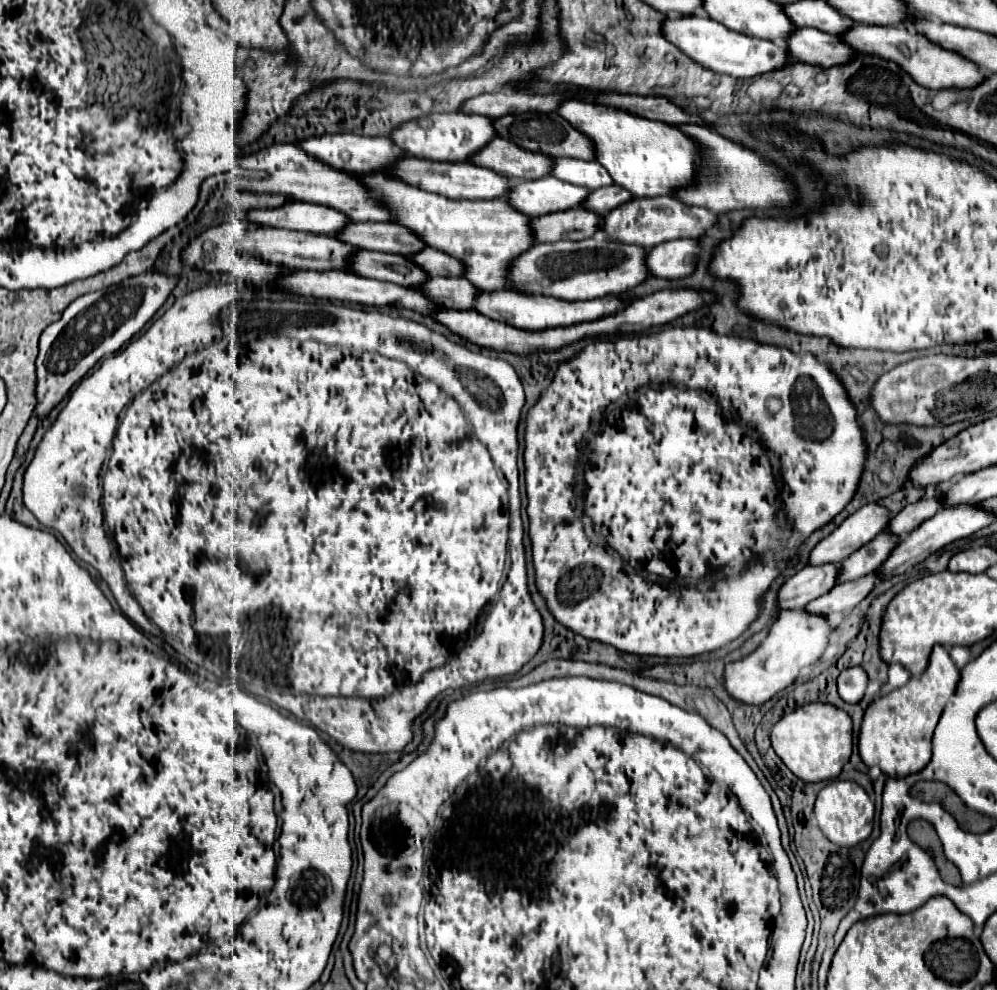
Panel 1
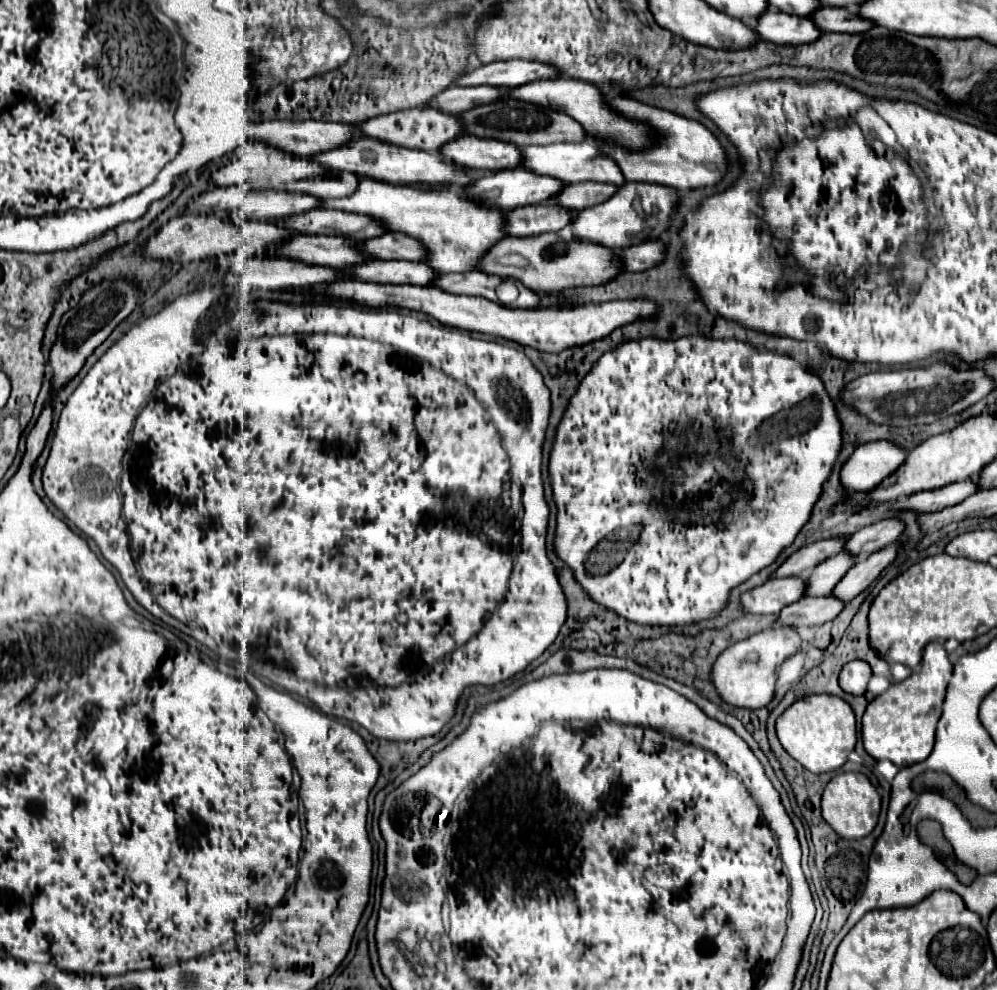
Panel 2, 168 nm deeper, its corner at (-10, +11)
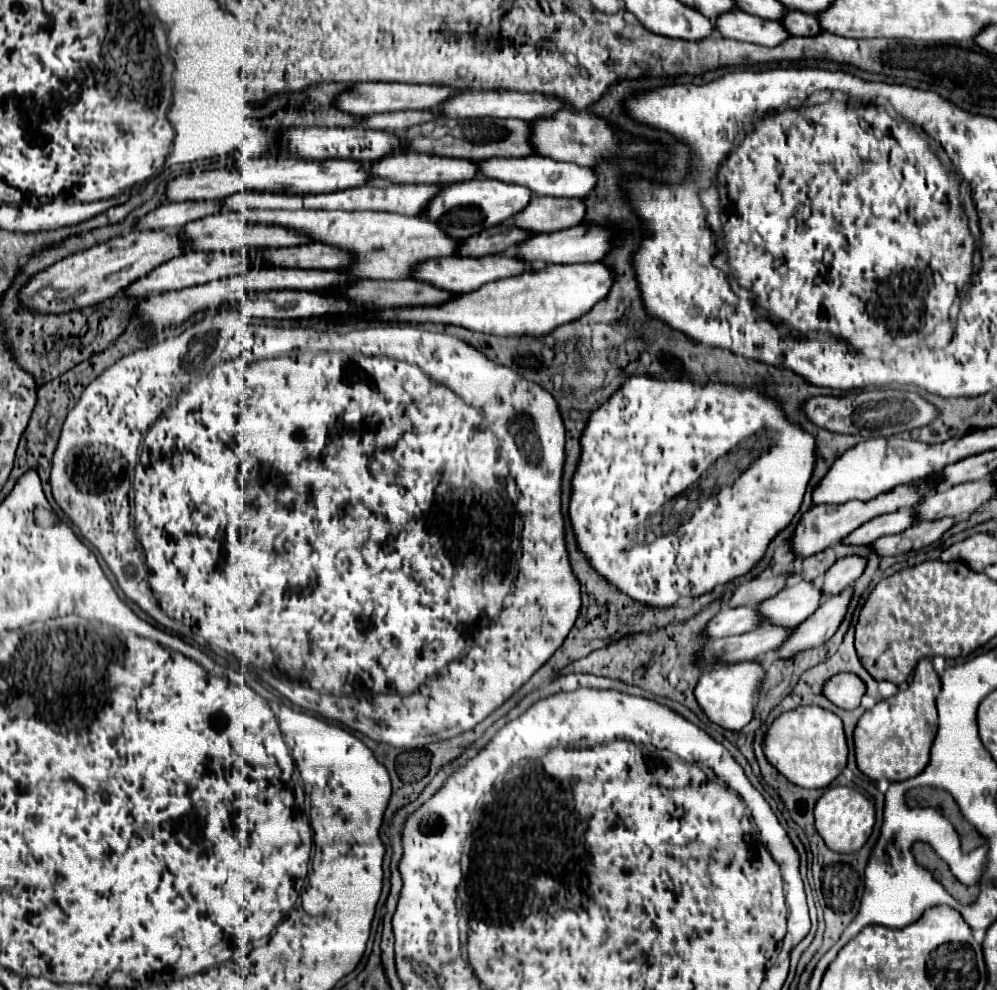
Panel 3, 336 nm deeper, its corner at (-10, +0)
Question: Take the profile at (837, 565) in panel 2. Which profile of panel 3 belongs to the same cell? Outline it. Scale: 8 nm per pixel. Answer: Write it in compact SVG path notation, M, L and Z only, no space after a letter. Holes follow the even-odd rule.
M797 579L791 581L781 593L771 597L771 601L763 603L763 611L767 613L767 621L773 625L799 625L809 615L815 613L823 599L823 591L813 581Z

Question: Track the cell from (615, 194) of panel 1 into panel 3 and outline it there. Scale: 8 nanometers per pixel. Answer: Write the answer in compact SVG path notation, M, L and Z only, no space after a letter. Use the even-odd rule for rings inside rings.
M533 197L523 213L515 215L515 225L535 233L559 231L585 221L585 201L565 197Z

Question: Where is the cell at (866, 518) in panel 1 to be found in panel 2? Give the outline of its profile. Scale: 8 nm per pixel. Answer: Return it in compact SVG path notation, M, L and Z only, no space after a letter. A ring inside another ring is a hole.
M831 538L831 540L819 540L811 546L803 546L797 552L793 552L773 574L771 578L787 578L787 576L805 576L809 574L819 562L823 562L827 556L841 552L845 544L845 538Z

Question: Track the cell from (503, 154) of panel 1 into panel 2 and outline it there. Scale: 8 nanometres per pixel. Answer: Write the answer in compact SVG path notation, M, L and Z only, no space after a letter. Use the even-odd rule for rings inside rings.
M471 134L455 138L455 142L449 142L439 152L447 162L467 170L505 170L519 166L523 160L513 144L491 138L477 138Z

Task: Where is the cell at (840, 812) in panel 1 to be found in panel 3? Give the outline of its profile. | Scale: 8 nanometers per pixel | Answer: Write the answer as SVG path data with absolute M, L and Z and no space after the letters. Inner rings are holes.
M829 787L815 805L815 827L825 839L827 847L837 853L855 853L871 837L875 825L875 805L863 793L851 787Z

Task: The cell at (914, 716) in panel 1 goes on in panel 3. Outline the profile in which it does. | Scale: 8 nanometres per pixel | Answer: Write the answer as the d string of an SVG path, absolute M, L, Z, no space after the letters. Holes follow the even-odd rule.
M923 659L915 667L913 681L907 685L907 689L901 689L897 695L879 701L873 709L863 713L855 727L853 739L857 765L869 779L905 781L917 777L927 767L929 749L937 735L935 699L939 691L941 679L935 673L931 661Z

